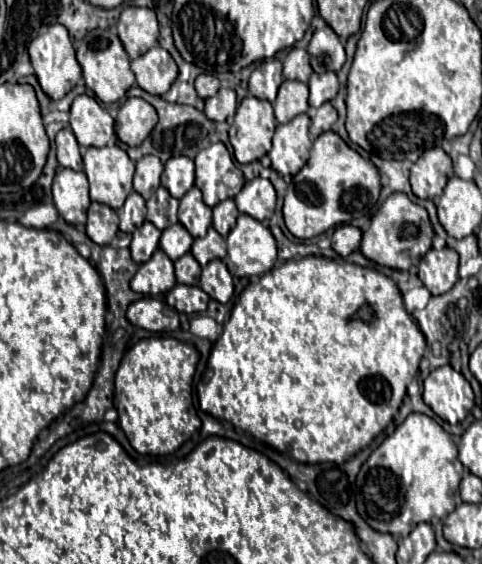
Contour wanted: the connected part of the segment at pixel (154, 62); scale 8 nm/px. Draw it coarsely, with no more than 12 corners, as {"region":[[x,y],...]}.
{"region":[[159,45],[133,59],[137,85],[163,95],[177,77]]}

